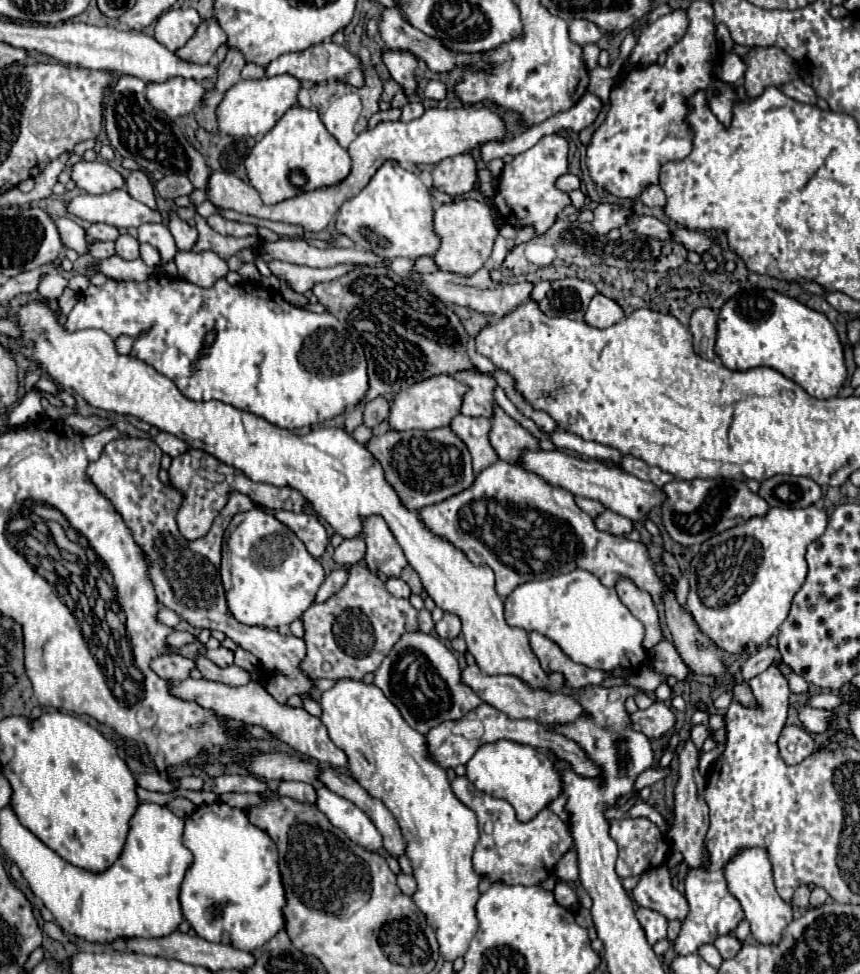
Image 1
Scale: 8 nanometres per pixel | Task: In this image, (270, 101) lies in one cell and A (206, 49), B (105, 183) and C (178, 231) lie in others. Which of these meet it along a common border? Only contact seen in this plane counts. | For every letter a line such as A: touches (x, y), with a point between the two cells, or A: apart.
A: apart
B: apart
C: apart

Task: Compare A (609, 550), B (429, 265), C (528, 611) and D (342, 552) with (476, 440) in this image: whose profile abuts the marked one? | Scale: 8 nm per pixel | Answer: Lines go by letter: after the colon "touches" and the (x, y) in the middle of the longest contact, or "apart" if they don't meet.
A: touches (488, 466)
B: apart
C: apart
D: apart

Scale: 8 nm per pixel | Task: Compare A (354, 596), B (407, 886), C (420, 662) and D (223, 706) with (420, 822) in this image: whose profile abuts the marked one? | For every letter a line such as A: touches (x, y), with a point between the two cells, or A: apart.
A: touches (349, 678)
B: touches (416, 886)
C: touches (398, 710)
D: touches (333, 741)

